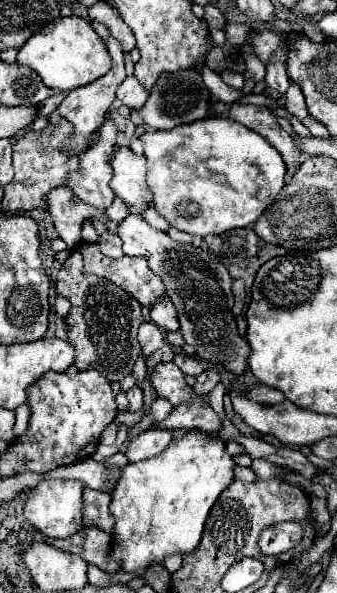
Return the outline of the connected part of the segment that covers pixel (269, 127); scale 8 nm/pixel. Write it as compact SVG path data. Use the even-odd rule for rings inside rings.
M233 104L229 116L241 124L245 124L247 128L255 130L257 134L261 134L275 150L279 150L279 154L283 156L283 162L287 164L287 172L295 174L295 170L301 164L299 158L299 150L295 146L295 142L291 140L291 136L279 126L277 116L271 114L265 108L259 106L245 106L245 104Z

